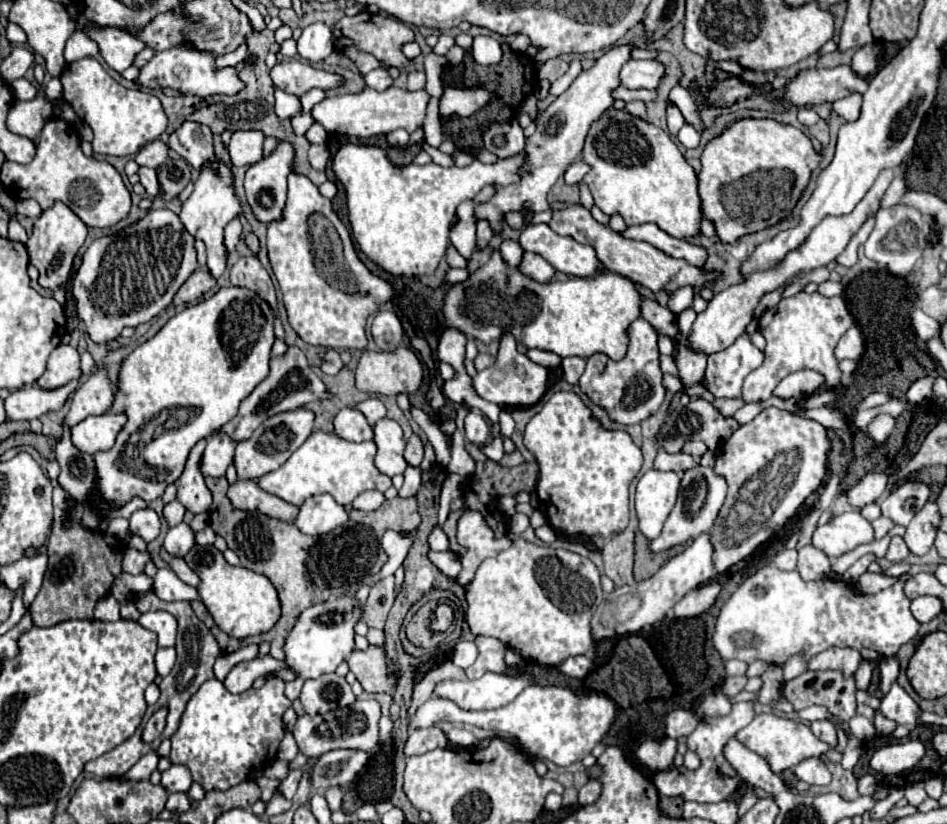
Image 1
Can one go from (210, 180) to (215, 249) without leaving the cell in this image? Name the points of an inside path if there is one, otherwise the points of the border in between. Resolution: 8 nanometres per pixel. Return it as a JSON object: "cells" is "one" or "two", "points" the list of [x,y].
{"cells":"one","points":[[211,231]]}

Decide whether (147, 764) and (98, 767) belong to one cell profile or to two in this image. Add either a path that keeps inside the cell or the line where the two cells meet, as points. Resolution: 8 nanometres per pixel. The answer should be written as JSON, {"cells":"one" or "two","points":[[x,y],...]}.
{"cells":"two","points":[[123,777],[144,755],[146,755],[146,753],[148,753],[148,751],[151,751],[151,747]]}

